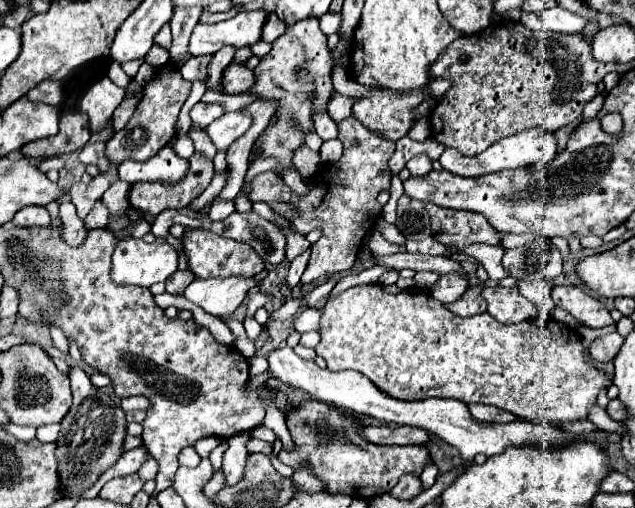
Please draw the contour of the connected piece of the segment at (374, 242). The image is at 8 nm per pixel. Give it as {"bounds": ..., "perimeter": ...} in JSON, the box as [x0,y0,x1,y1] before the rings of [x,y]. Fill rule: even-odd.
{"bounds":[368,231,406,257],"perimeter":[[[374,231],[370,237],[368,237],[368,249],[372,251],[374,257],[380,257],[380,255],[390,255],[390,253],[404,253],[406,247],[404,245],[396,245],[396,243],[390,243],[386,241],[378,231]]]}

